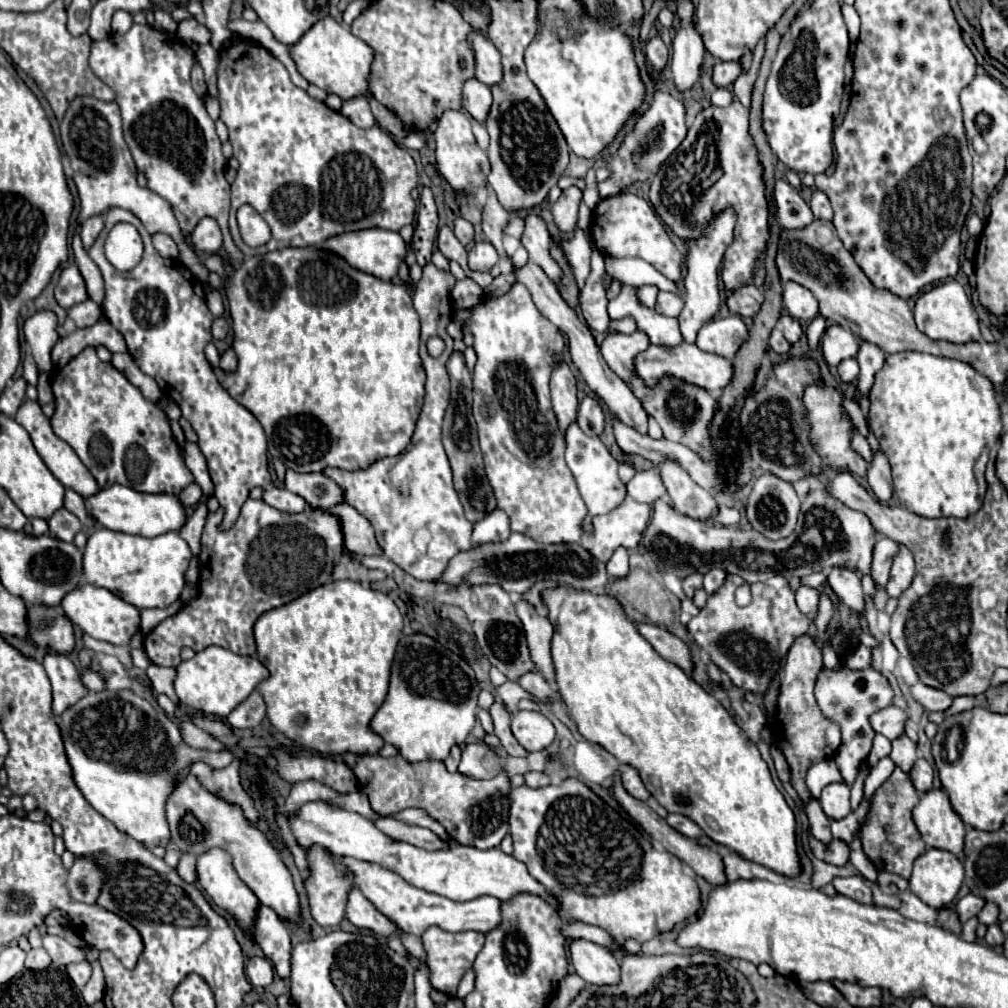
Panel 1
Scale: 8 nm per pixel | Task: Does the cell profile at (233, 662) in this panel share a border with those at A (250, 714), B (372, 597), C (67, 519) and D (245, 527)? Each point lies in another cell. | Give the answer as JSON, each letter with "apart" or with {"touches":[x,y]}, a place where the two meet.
{"A":{"touches":[240,702]},"B":{"touches":[266,667]},"C":"apart","D":{"touches":[226,649]}}

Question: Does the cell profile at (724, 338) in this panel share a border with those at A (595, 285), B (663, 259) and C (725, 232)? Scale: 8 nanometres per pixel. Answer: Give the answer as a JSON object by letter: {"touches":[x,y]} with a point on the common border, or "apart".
{"A":"apart","B":"apart","C":{"touches":[704,325]}}

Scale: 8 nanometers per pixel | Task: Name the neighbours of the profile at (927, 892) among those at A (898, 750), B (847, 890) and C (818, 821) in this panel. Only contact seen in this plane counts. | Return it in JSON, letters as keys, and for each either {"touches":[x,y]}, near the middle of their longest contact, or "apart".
{"A":"apart","B":"apart","C":"apart"}

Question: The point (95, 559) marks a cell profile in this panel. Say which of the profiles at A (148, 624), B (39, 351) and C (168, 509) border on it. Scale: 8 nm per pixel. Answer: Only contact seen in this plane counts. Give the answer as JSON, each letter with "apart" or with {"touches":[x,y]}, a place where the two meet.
{"A":{"touches":[159,607]},"B":"apart","C":{"touches":[136,534]}}

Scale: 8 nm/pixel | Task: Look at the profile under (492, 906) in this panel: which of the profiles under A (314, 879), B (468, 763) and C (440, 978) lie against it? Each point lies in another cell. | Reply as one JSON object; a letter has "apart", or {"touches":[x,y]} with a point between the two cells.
{"A":{"touches":[348,871]},"B":"apart","C":{"touches":[451,931]}}

